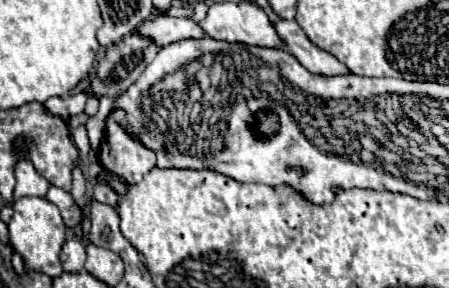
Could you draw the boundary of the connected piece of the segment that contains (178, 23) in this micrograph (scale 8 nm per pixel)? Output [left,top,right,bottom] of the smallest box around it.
[136,16,204,46]

